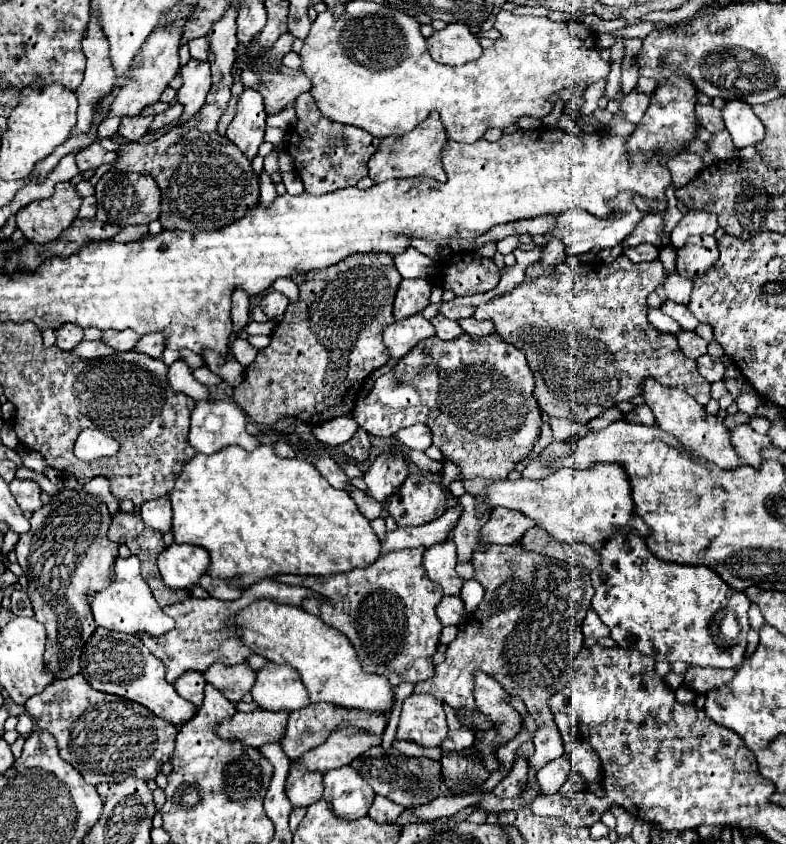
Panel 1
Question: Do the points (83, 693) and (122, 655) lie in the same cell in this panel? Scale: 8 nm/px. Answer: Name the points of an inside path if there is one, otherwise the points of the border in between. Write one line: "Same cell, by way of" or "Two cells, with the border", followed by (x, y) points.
Two cells, with the border (80, 673), (85, 676), (91, 688), (99, 692), (116, 694), (133, 702), (138, 702), (151, 710), (153, 714), (159, 715), (168, 722)

